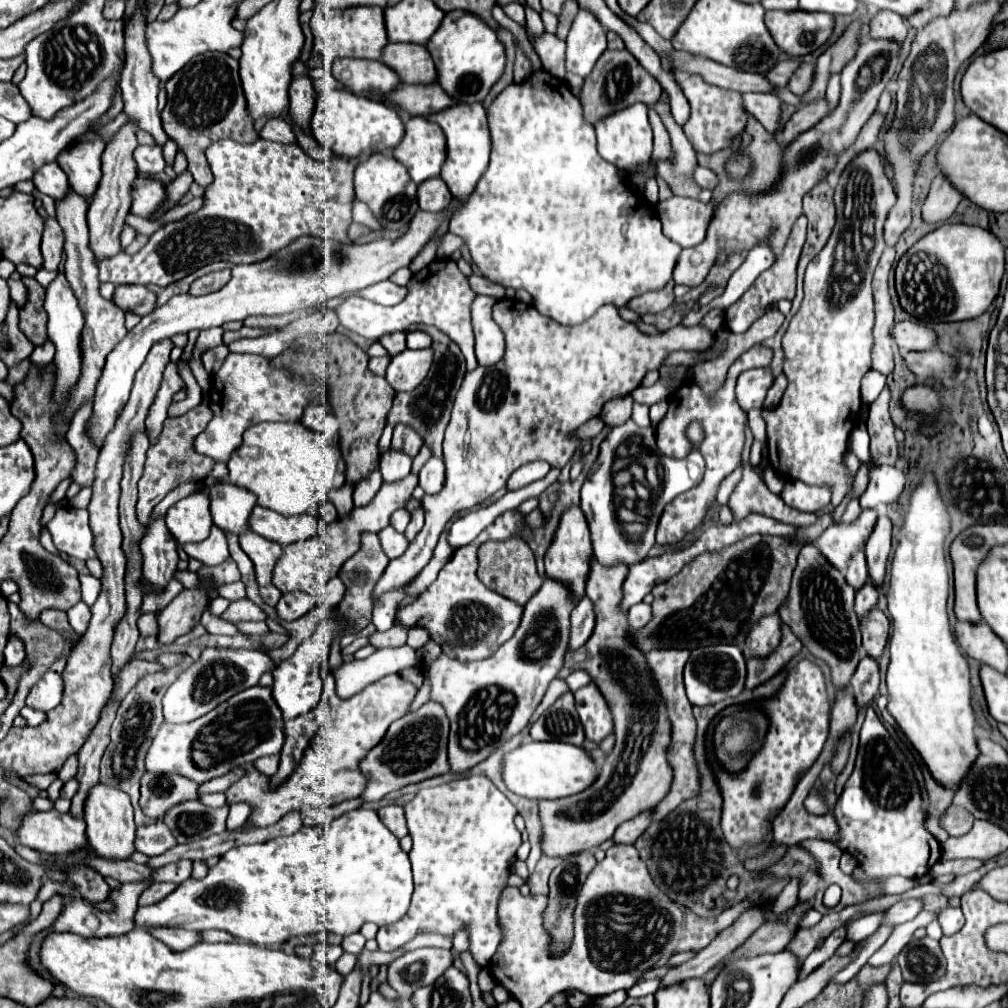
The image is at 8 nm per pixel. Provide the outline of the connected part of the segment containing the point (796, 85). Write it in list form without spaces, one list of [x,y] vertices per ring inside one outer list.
[[[802,63],[800,69],[792,75],[792,79],[788,83],[788,89],[796,95],[804,95],[812,85],[812,77],[814,77],[814,65],[812,63]]]

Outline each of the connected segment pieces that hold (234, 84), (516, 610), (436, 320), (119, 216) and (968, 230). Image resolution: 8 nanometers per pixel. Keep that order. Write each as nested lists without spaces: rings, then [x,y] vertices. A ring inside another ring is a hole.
[[[228,53],[198,55],[188,65],[184,65],[184,69],[174,73],[164,87],[168,91],[168,103],[160,113],[162,127],[166,135],[176,141],[178,151],[186,155],[188,171],[192,173],[194,183],[206,189],[214,181],[204,157],[208,145],[220,139],[234,139],[238,143],[254,143],[258,139],[244,105],[238,61],[232,59]]]
[[[510,509],[502,513],[490,527],[486,527],[470,545],[458,547],[446,567],[440,571],[438,579],[420,595],[420,599],[408,607],[404,607],[400,621],[404,625],[422,627],[430,633],[434,643],[440,643],[442,653],[456,661],[480,661],[492,657],[500,645],[504,645],[512,633],[520,625],[520,617],[524,607],[516,601],[502,597],[490,587],[482,585],[476,575],[478,559],[476,553],[486,541],[504,541],[508,537],[530,539],[532,529],[524,523],[524,513],[518,509]]]
[[[440,259],[426,265],[422,271],[412,275],[408,283],[408,297],[394,305],[384,307],[374,301],[368,301],[364,297],[350,297],[346,299],[338,309],[340,325],[366,337],[366,339],[380,339],[386,333],[396,331],[408,331],[412,325],[434,325],[440,331],[444,331],[452,341],[456,341],[466,357],[468,371],[478,367],[476,355],[474,355],[474,333],[472,333],[472,317],[470,317],[470,305],[476,299],[476,293],[468,285],[468,277],[460,273],[456,263],[452,259]]]
[[[134,121],[126,123],[116,135],[114,139],[106,145],[104,153],[102,153],[102,181],[98,185],[96,195],[90,201],[88,207],[88,227],[90,227],[90,247],[96,255],[96,259],[104,259],[104,257],[112,257],[120,251],[120,231],[124,225],[124,219],[130,211],[132,205],[132,183],[136,179],[136,163],[134,163],[134,149],[138,145],[136,141],[136,131],[138,125]]]
[[[946,223],[922,237],[896,267],[896,291],[900,305],[928,325],[980,317],[998,297],[1006,271],[1004,245],[980,227]]]

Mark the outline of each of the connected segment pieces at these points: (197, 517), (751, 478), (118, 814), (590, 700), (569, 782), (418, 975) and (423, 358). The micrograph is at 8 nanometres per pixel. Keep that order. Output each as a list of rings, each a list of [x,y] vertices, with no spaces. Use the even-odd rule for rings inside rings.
[[[200,491],[172,505],[166,513],[166,527],[180,545],[204,541],[212,529],[208,495]]]
[[[744,465],[742,481],[738,483],[736,491],[732,493],[728,507],[734,515],[734,521],[742,521],[742,517],[760,513],[760,515],[772,517],[780,523],[790,523],[796,527],[816,523],[816,515],[788,509],[788,505],[784,505],[784,501],[778,495],[768,491],[768,487],[762,483],[758,473],[752,471],[750,465]]]
[[[98,783],[90,789],[84,801],[84,821],[86,821],[86,837],[90,841],[92,851],[98,857],[108,859],[128,859],[134,853],[134,839],[136,839],[136,825],[132,819],[132,805],[128,793]]]
[[[588,683],[580,687],[574,693],[574,697],[576,697],[576,709],[584,725],[586,737],[592,741],[602,741],[606,735],[610,735],[614,727],[612,713],[596,683]]]
[[[528,741],[506,753],[504,757],[504,783],[510,791],[530,799],[560,799],[582,793],[598,777],[594,759],[584,751],[562,741]]]
[[[416,949],[394,963],[388,969],[388,985],[398,991],[402,997],[410,997],[416,989],[432,985],[448,967],[452,967],[454,955],[444,949]]]
[[[430,347],[420,351],[406,349],[404,353],[392,357],[386,371],[386,381],[392,385],[394,391],[412,391],[424,381],[430,365],[432,365]]]

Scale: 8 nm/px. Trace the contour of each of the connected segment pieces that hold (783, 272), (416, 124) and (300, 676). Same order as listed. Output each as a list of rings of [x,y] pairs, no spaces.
[[[802,217],[802,219],[804,219],[804,225],[792,227],[792,233],[790,233],[788,243],[784,247],[784,253],[778,257],[778,261],[770,269],[760,273],[760,277],[752,283],[752,287],[734,305],[730,305],[724,311],[724,325],[728,327],[728,331],[744,333],[756,319],[760,319],[764,315],[764,311],[768,307],[772,307],[780,299],[788,299],[788,301],[794,299],[794,295],[796,295],[796,267],[798,267],[798,259],[802,253],[802,245],[806,241],[806,217]]]
[[[410,117],[406,121],[406,135],[394,149],[394,157],[408,169],[416,185],[438,177],[446,161],[446,137],[440,125],[426,117]]]
[[[324,621],[324,623],[316,629],[316,633],[314,633],[312,637],[304,639],[304,641],[298,645],[298,649],[294,651],[294,655],[292,655],[290,659],[282,661],[282,663],[274,669],[274,673],[272,673],[272,677],[274,677],[272,697],[274,697],[276,705],[280,707],[280,711],[284,713],[284,719],[298,717],[298,715],[310,711],[310,709],[316,705],[318,697],[316,697],[314,691],[312,691],[310,675],[312,675],[312,671],[318,671],[318,669],[320,669],[322,661],[324,661],[324,659],[328,657],[328,653],[330,653],[330,645],[332,645],[332,621]]]

